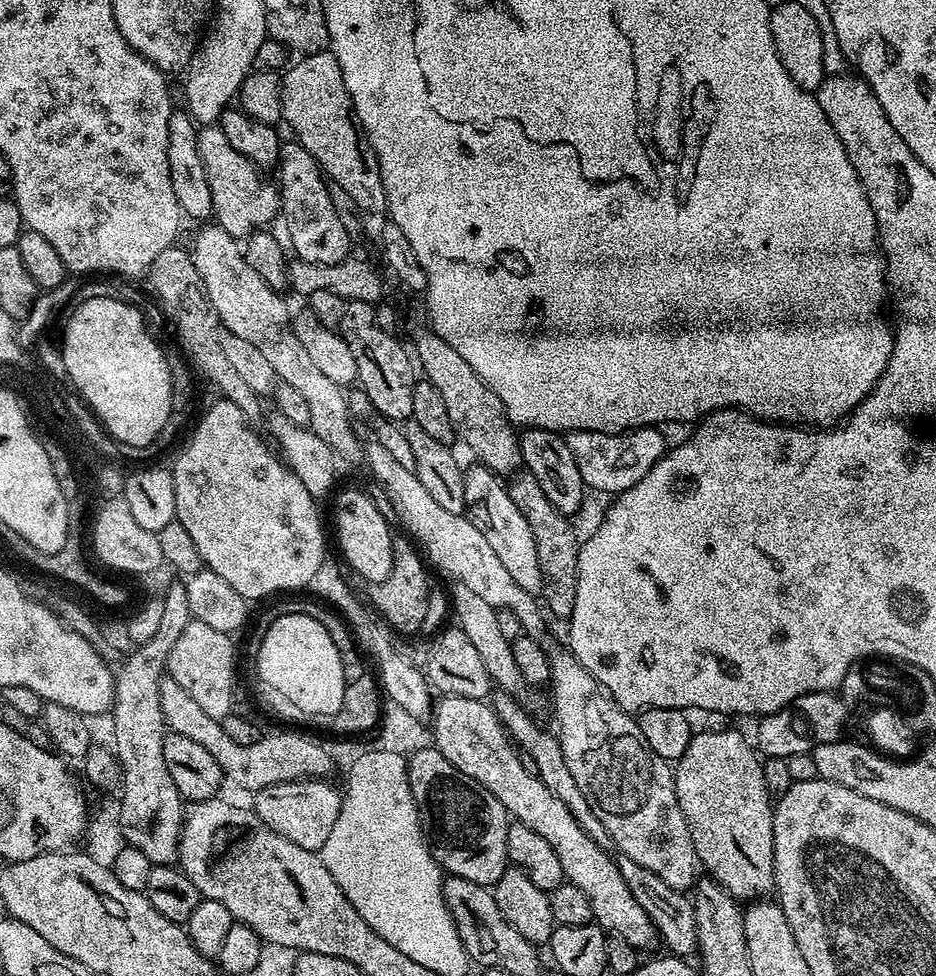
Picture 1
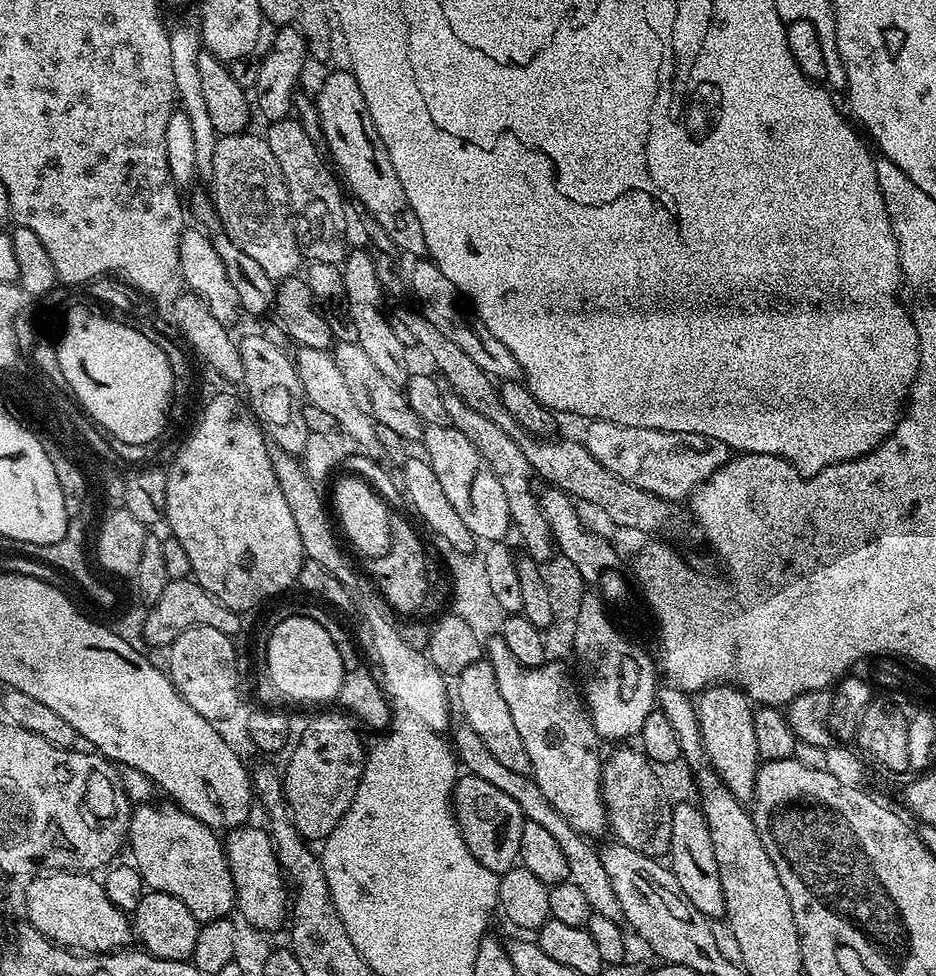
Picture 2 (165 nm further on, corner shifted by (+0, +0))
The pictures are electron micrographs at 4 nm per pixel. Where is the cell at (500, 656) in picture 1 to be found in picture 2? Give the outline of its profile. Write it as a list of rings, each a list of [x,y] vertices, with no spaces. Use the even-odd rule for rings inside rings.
[[[497,634],[486,641],[486,659],[494,666],[494,679],[498,682],[498,690],[506,707],[510,709],[510,718],[514,718],[514,726],[522,737],[522,746],[526,746],[526,754],[530,754],[531,776],[538,782],[538,790],[546,794],[546,802],[586,837],[596,838],[600,831],[608,828],[608,815],[604,812],[604,799],[600,793],[600,770],[602,767],[601,741],[596,735],[592,718],[588,714],[586,701],[581,689],[572,681],[568,673],[568,664],[564,662],[545,662],[542,666],[531,668],[522,666],[518,658],[510,651],[510,646]]]

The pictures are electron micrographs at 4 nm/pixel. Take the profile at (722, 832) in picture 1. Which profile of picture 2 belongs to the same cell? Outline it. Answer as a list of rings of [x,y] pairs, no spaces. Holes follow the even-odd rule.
[[[727,682],[712,685],[695,697],[696,717],[704,736],[704,753],[710,766],[741,802],[751,801],[756,791],[756,772],[762,763],[754,738],[754,704],[739,687]]]

